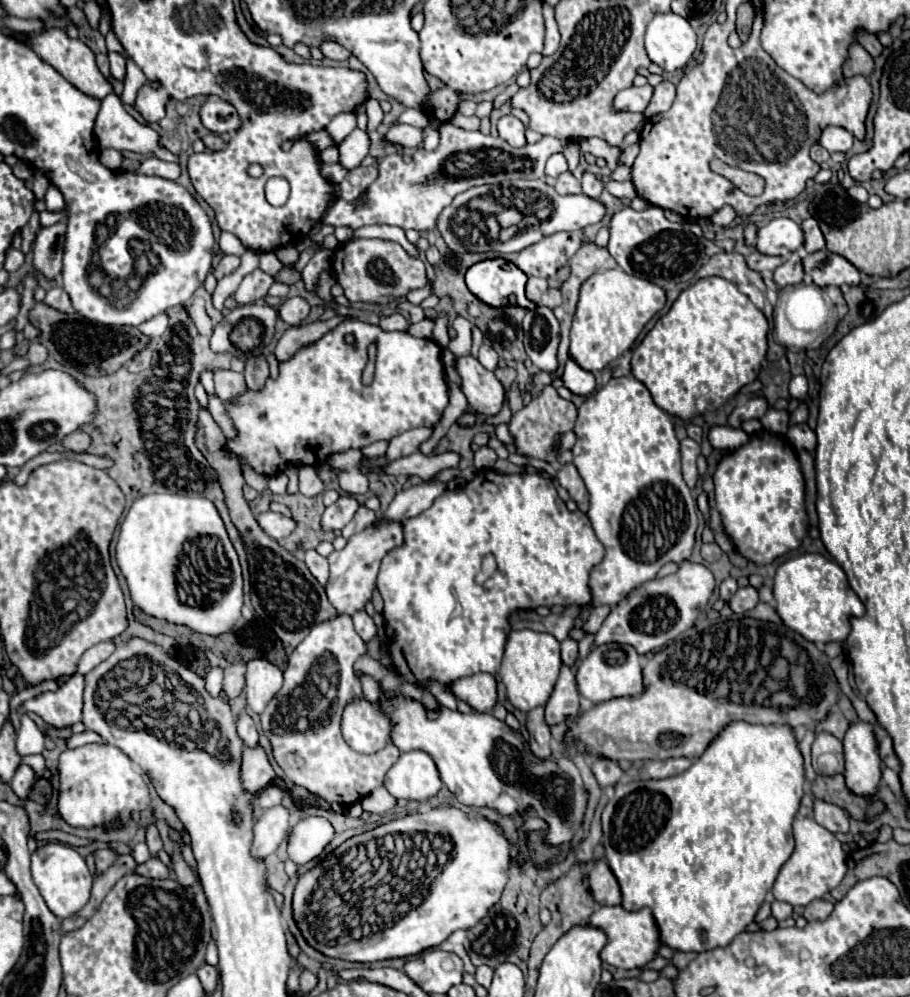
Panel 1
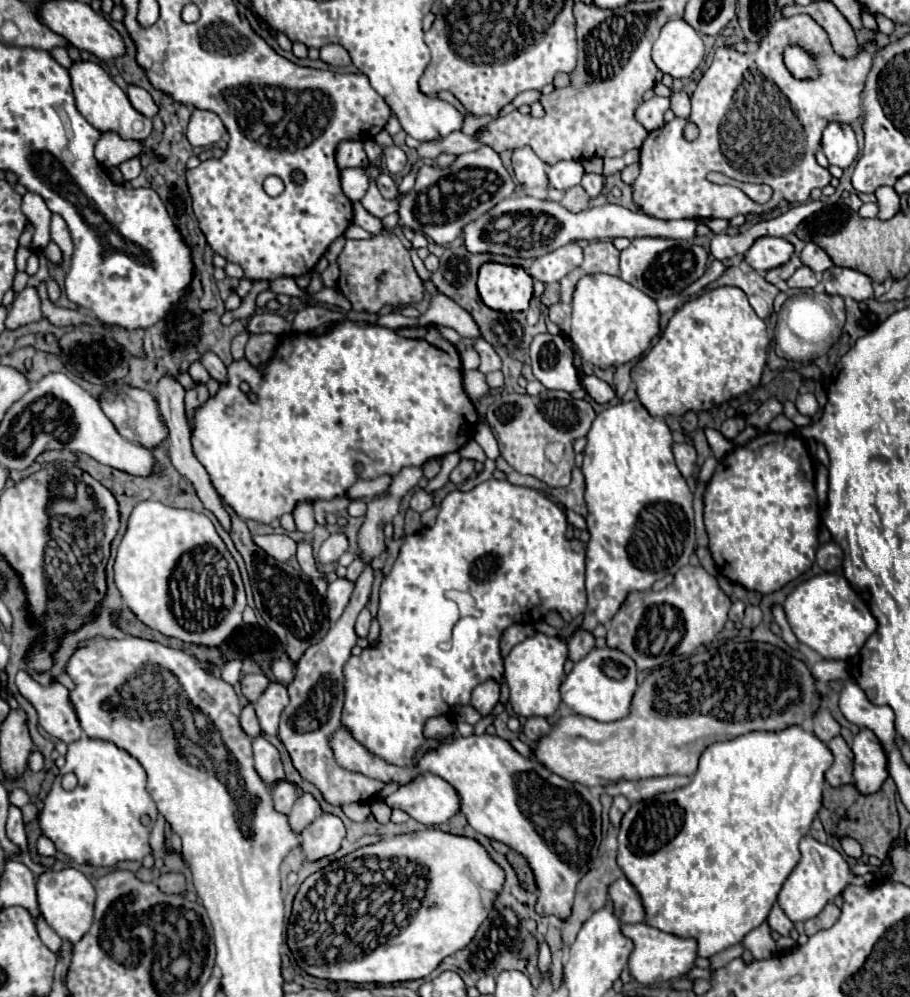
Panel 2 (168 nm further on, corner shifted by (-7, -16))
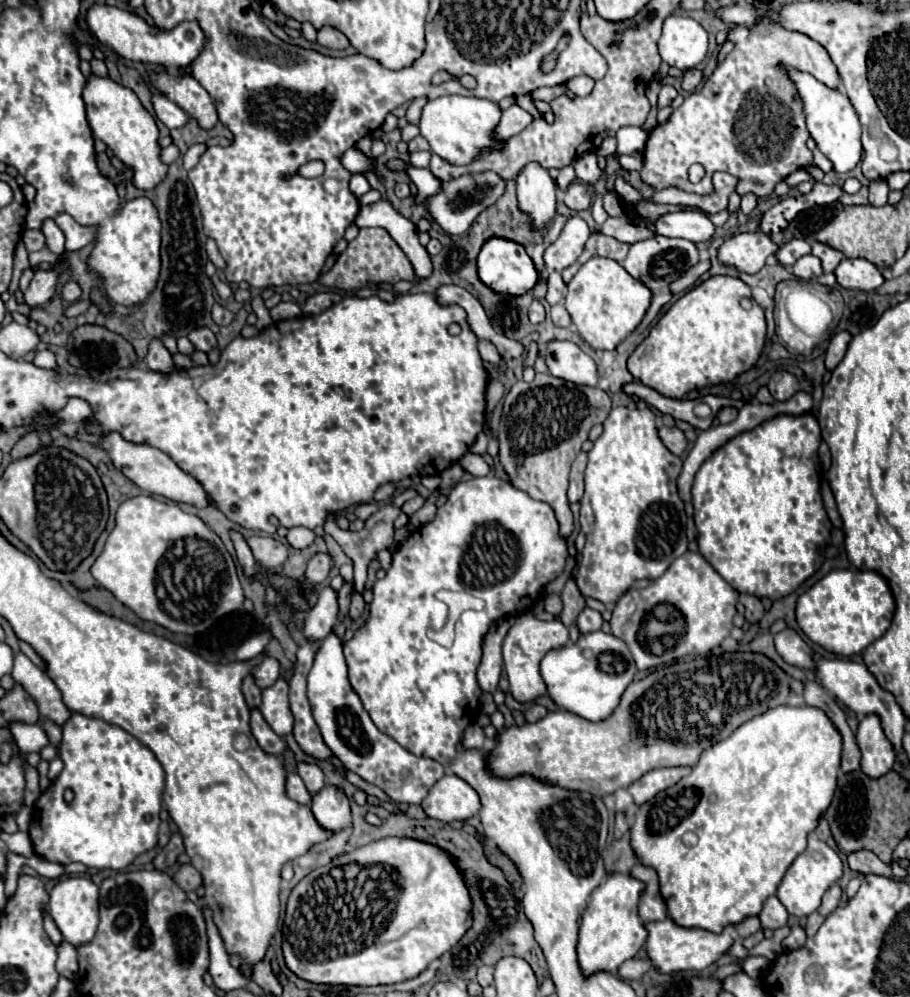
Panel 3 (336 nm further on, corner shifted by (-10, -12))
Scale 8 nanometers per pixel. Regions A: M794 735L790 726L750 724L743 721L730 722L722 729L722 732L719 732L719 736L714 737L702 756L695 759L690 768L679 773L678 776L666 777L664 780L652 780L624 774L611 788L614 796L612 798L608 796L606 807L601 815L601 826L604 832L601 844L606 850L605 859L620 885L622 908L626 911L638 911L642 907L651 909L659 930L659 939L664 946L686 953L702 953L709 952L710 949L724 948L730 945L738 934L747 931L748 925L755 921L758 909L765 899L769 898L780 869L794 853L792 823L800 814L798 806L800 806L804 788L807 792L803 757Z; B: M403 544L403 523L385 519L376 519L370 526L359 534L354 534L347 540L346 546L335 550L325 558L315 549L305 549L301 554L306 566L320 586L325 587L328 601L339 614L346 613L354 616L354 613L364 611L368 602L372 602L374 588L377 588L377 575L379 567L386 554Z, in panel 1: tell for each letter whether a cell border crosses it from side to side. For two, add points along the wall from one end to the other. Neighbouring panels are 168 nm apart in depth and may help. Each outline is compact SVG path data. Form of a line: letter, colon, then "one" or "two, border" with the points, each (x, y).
A: one
B: two, border (327, 558), (328, 578), (324, 584), (325, 586)

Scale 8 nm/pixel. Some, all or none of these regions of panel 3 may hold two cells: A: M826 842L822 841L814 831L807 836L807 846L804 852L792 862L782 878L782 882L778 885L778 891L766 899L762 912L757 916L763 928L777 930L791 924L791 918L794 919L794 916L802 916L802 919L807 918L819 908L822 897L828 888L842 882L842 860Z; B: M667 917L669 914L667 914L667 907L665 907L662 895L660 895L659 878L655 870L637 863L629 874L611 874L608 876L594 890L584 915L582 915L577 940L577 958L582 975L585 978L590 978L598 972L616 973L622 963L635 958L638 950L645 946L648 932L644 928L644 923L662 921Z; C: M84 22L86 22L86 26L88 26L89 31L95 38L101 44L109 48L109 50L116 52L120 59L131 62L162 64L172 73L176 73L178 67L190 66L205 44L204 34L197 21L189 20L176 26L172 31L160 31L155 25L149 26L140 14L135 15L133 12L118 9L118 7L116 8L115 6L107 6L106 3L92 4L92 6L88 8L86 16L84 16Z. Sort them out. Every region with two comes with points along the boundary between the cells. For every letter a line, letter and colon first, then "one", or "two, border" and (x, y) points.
A: two, border (774, 895), (784, 906), (790, 918)
B: two, border (630, 873), (643, 884), (637, 902), (637, 915), (643, 923)
C: one

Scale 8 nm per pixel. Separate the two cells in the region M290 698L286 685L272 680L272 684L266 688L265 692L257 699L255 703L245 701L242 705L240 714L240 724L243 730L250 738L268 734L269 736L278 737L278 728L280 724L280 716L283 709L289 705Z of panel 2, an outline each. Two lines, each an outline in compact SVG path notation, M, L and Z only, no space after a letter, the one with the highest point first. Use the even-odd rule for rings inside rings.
M272 680L272 684L253 703L262 735L278 737L280 716L289 702L286 685Z
M243 702L240 714L240 724L243 727L245 733L252 739L255 738L255 736L260 736L262 733L252 702Z

